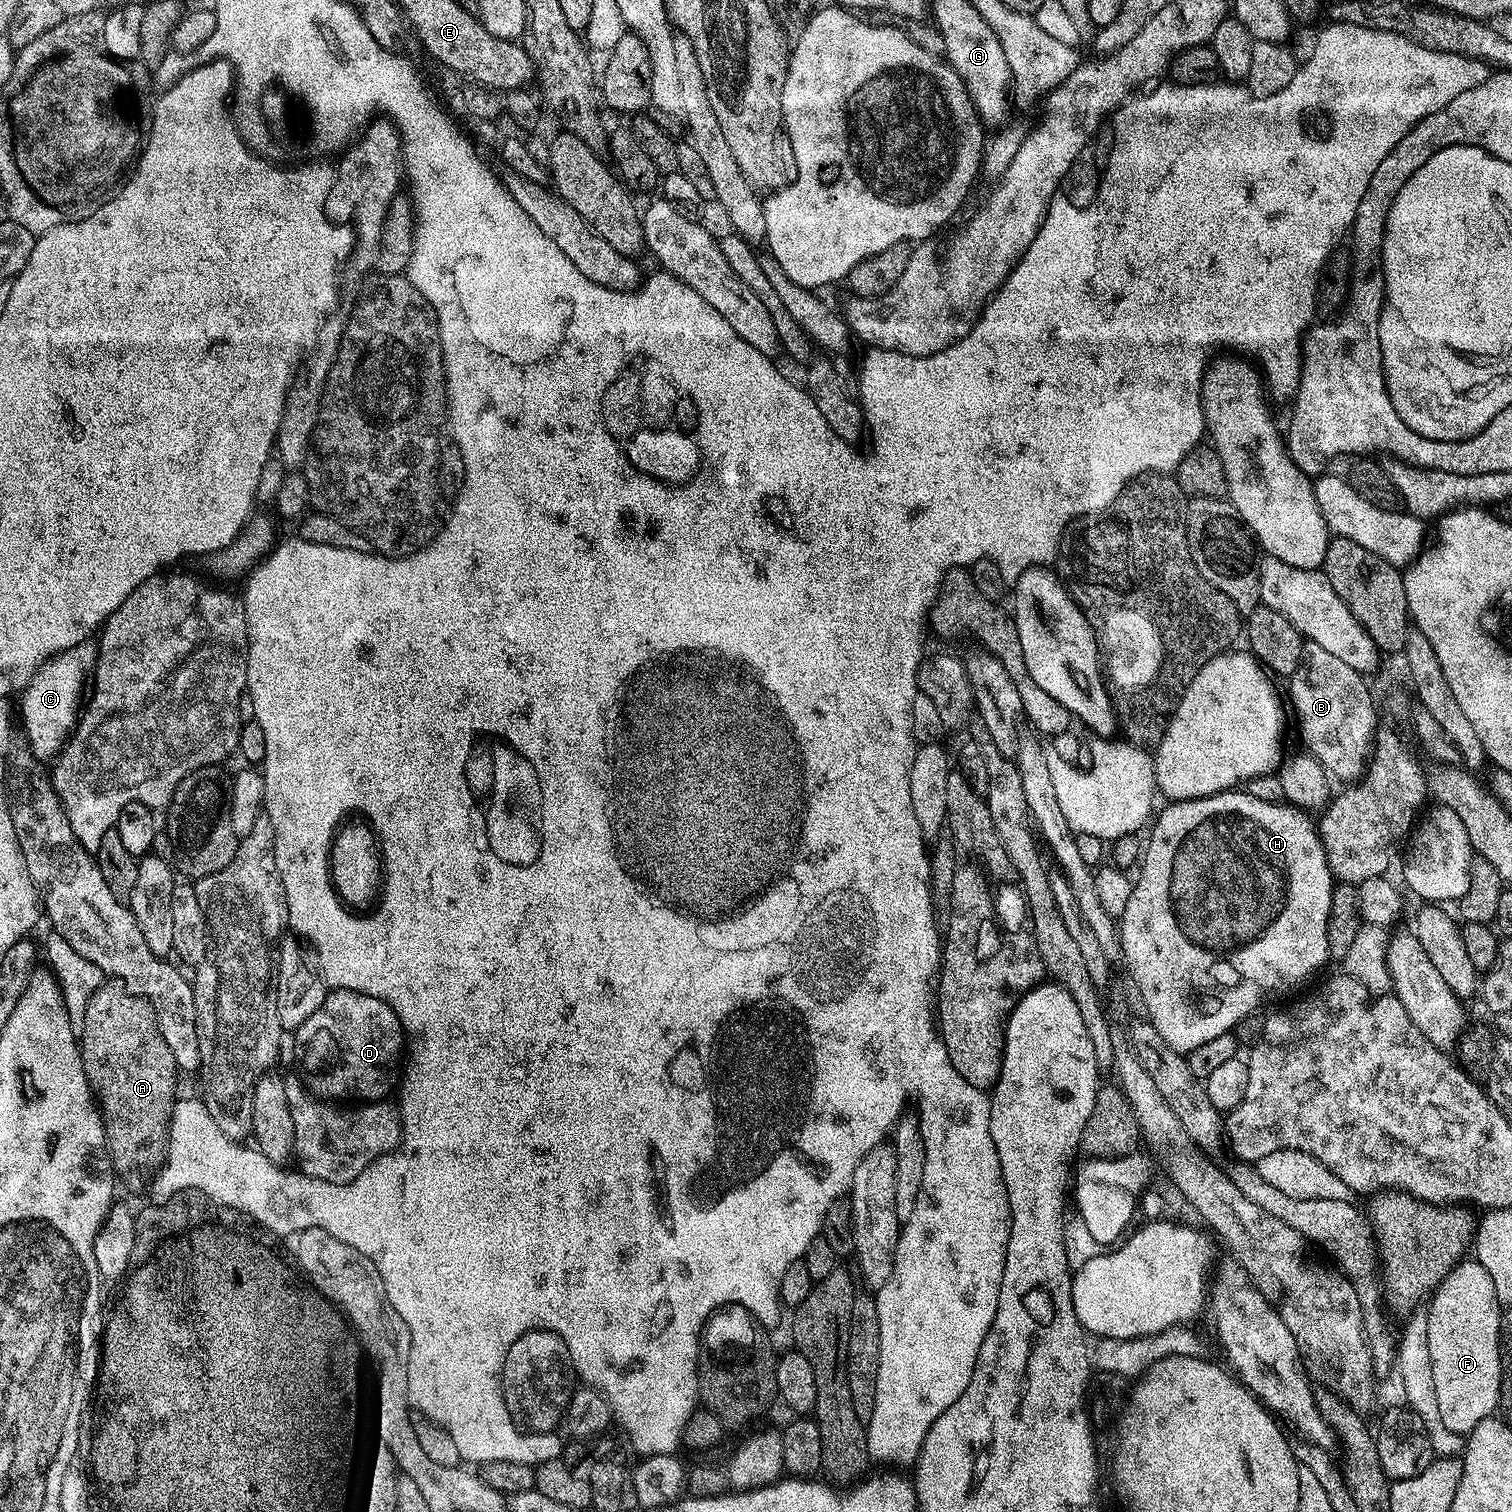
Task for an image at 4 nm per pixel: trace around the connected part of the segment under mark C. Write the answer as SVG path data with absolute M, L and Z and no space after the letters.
M85 642L53 656L34 674L19 697L18 720L24 723L24 736L28 739L27 751L41 762L53 759L65 736L72 730L78 716L78 700L82 684L86 682L86 670L96 662L96 644Z

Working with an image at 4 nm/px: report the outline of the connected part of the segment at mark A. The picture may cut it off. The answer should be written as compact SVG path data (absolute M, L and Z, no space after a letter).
M105 982L100 985L98 990L90 998L90 1006L86 1006L86 1018L84 1023L79 1025L78 1039L80 1042L80 1057L84 1073L88 1079L88 1085L92 1087L92 1095L99 1107L101 1116L104 1117L104 1142L108 1145L108 1156L112 1160L112 1167L121 1177L128 1176L131 1172L134 1174L144 1174L144 1166L150 1165L152 1161L162 1159L168 1147L168 1119L172 1116L172 1105L177 1099L176 1076L178 1069L174 1062L174 1054L170 1054L170 1046L166 1046L166 1038L158 1030L158 1022L150 1002L143 996L136 996L129 992L123 984L119 982Z

